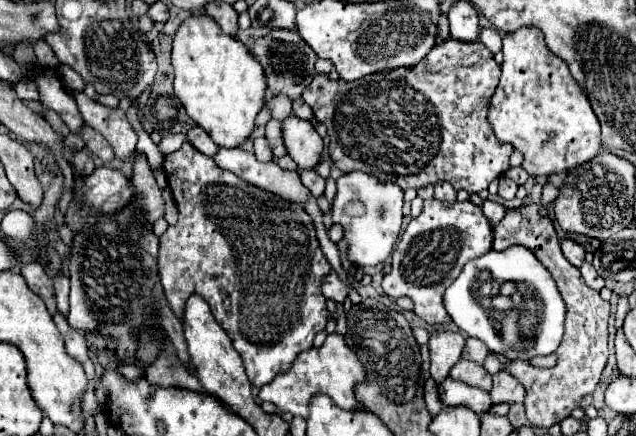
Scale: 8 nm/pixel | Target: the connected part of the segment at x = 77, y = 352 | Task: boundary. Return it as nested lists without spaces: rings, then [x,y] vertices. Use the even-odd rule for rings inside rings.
[[[57,312],[55,316],[53,316],[53,322],[55,322],[55,326],[59,328],[59,332],[63,334],[63,338],[65,338],[65,350],[67,350],[67,354],[69,356],[73,356],[75,360],[79,360],[81,364],[83,364],[83,368],[85,368],[85,372],[87,372],[87,378],[89,380],[93,380],[93,362],[89,360],[89,350],[87,350],[87,344],[85,344],[85,338],[83,338],[83,334],[79,334],[77,330],[73,330],[71,326],[69,326],[69,322],[67,322],[67,318],[61,314],[61,312]]]

